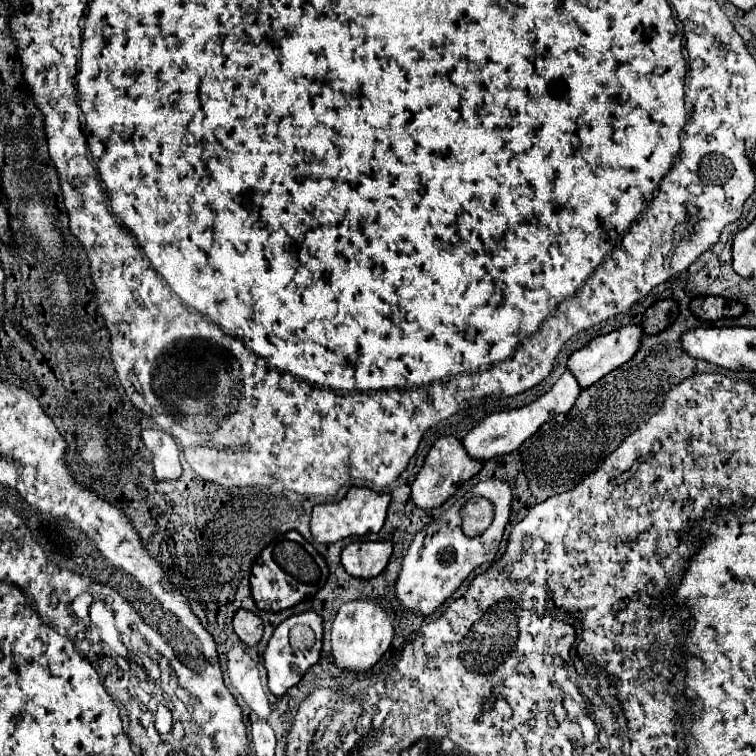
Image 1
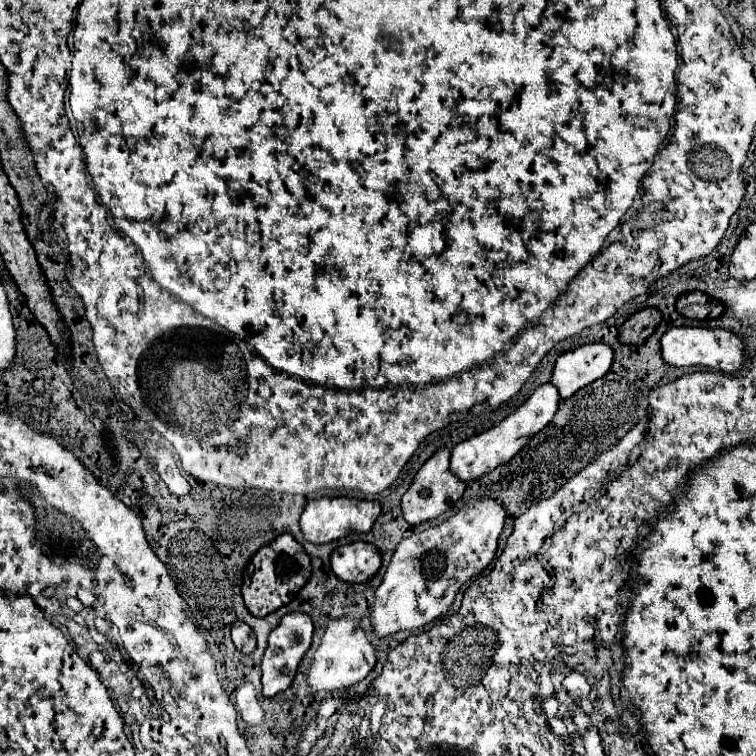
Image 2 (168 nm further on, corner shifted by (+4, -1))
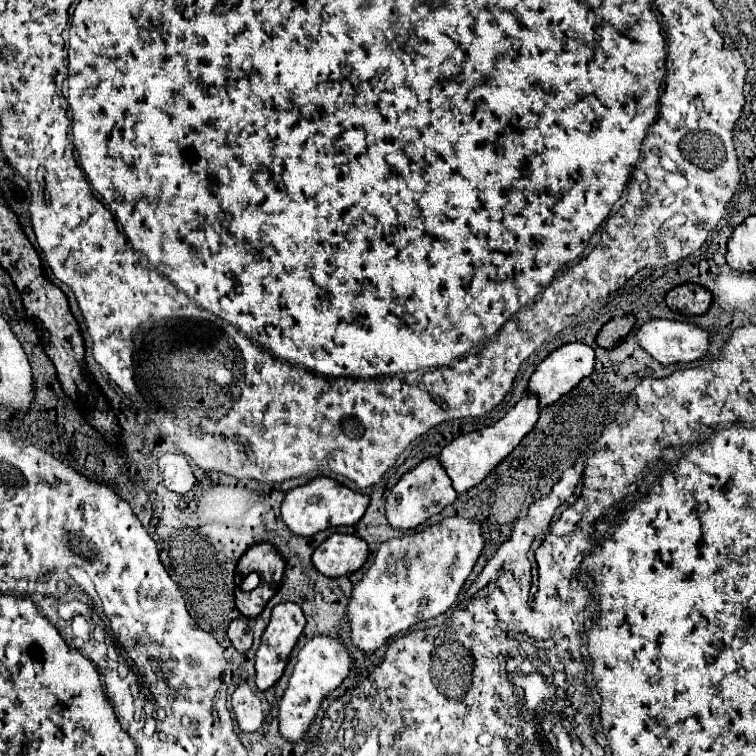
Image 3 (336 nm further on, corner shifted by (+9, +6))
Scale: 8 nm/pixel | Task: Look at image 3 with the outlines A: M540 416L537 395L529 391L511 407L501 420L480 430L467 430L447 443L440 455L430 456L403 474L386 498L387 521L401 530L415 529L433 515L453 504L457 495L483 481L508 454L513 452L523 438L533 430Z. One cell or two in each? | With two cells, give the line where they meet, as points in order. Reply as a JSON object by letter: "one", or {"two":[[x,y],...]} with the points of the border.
{"A":{"two":[[438,456],[438,460],[457,494]]}}

